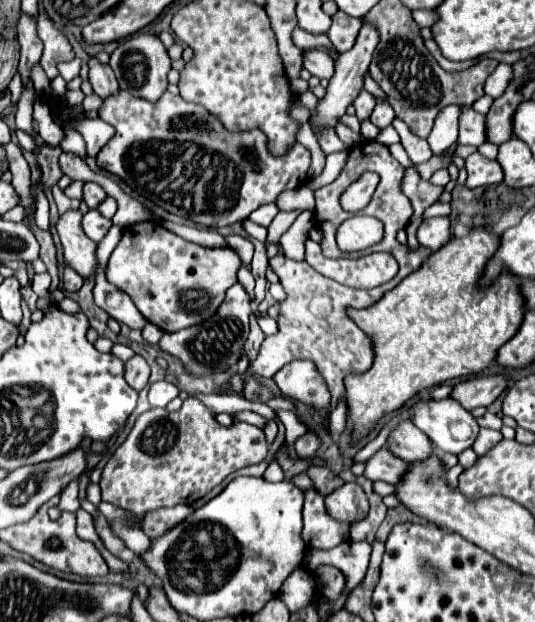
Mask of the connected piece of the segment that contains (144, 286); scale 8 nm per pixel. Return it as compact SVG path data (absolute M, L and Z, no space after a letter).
M144 221L144 223L124 227L122 239L108 261L106 277L110 283L114 283L118 289L122 289L124 293L132 297L134 305L150 323L154 323L162 331L172 333L172 331L180 331L196 323L202 323L204 319L210 319L212 313L216 313L216 309L224 301L224 293L234 283L238 283L236 273L240 267L242 267L242 261L238 253L230 247L218 247L218 249L202 247L202 245L196 245L178 237L176 233L164 229L158 223Z

